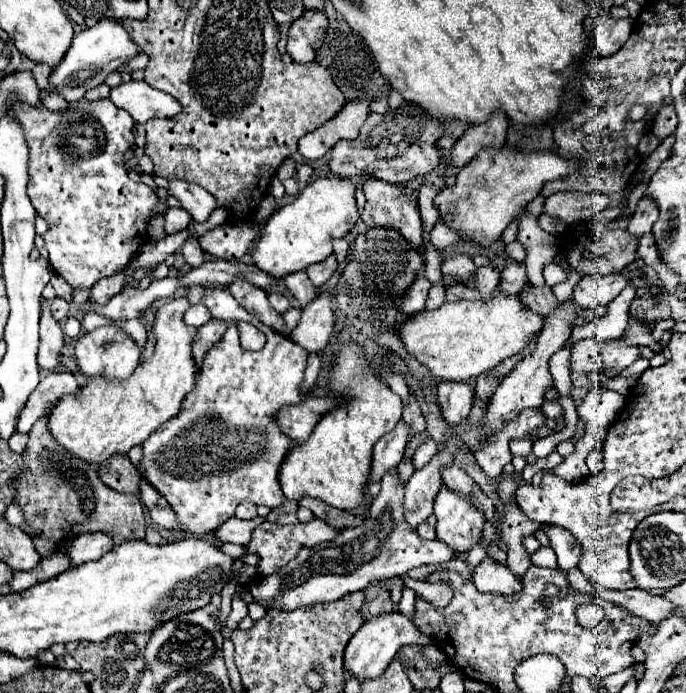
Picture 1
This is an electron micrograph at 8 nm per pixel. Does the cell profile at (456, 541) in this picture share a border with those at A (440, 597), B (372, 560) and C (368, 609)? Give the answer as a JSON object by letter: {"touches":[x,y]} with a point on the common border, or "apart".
{"A":"apart","B":{"touches":[449,546]},"C":"apart"}

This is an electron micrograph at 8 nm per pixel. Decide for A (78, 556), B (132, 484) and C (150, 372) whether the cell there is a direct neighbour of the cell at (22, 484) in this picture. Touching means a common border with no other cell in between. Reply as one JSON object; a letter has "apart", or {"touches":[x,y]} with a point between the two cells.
{"A":{"touches":[90,533]},"B":{"touches":[112,487]},"C":{"touches":[65,448]}}

